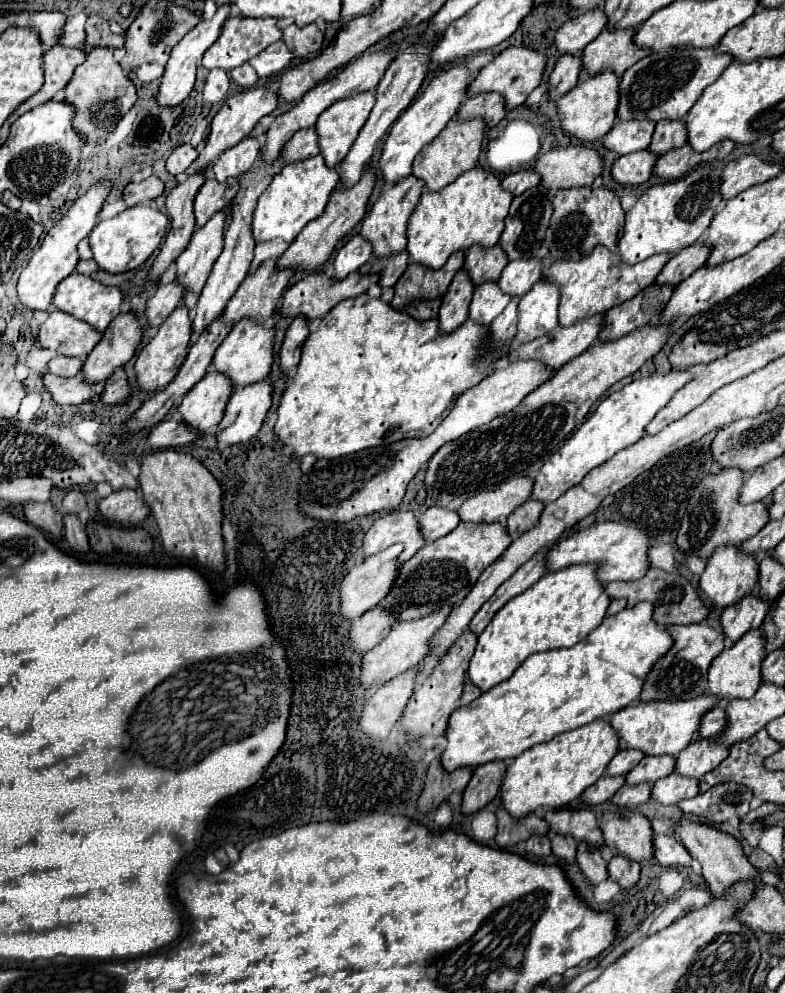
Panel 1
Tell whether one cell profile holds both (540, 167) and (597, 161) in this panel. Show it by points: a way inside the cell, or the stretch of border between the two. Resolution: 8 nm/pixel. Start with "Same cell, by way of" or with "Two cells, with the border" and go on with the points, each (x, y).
Same cell, by way of (557, 161), (582, 158)

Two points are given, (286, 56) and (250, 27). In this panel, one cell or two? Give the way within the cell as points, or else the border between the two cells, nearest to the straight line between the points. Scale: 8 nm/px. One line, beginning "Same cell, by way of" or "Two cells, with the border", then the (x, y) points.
Two cells, with the border (248, 63), (248, 61), (251, 61), (251, 58), (265, 50), (267, 46), (282, 40)

